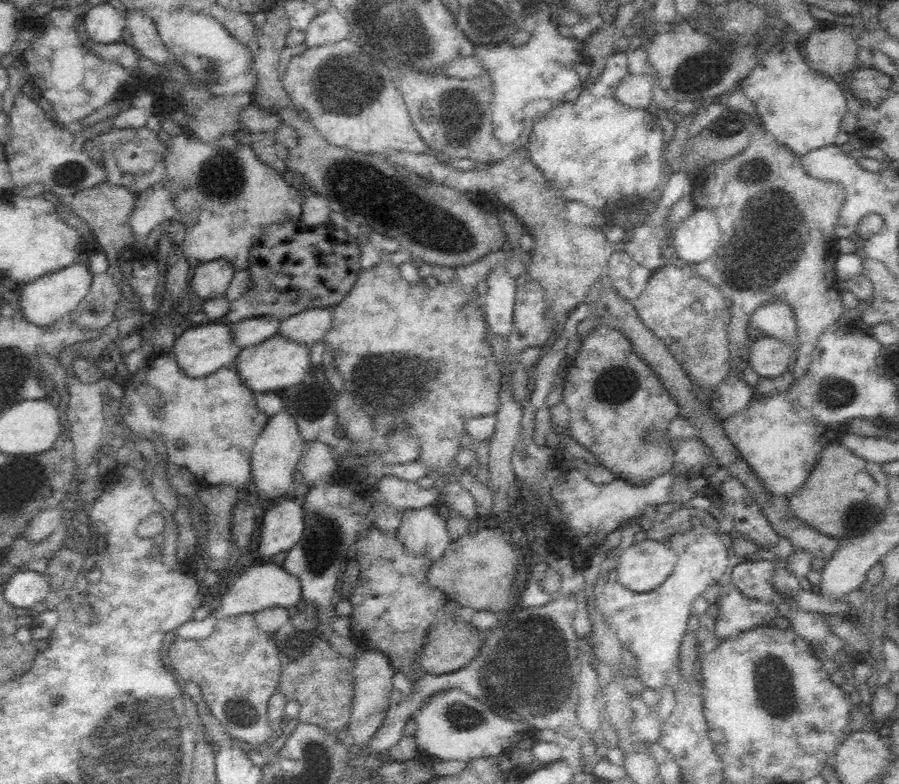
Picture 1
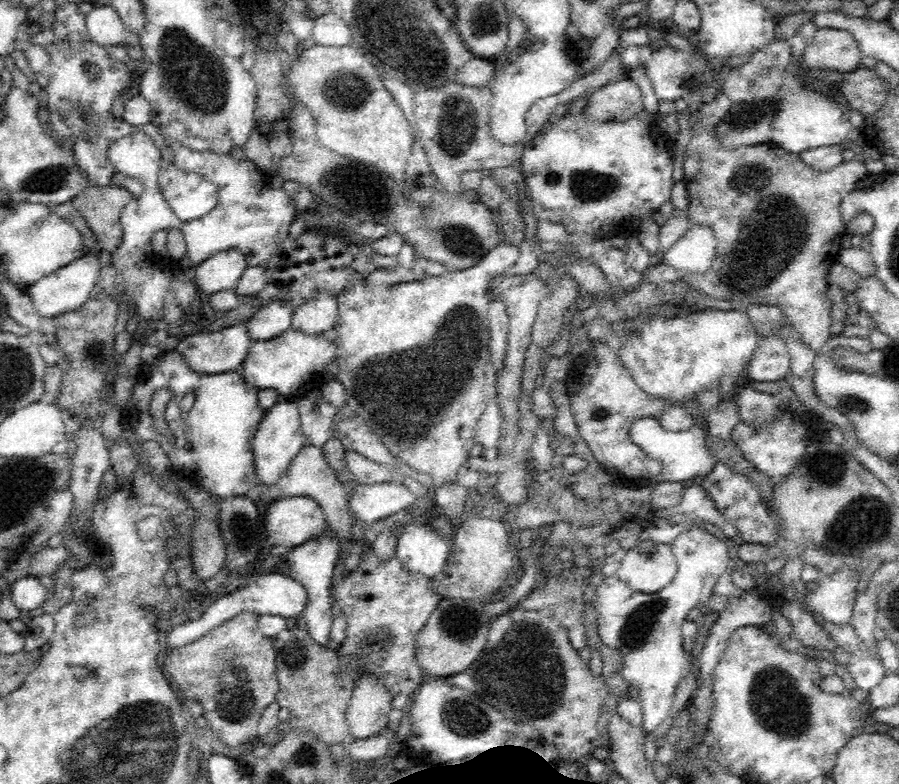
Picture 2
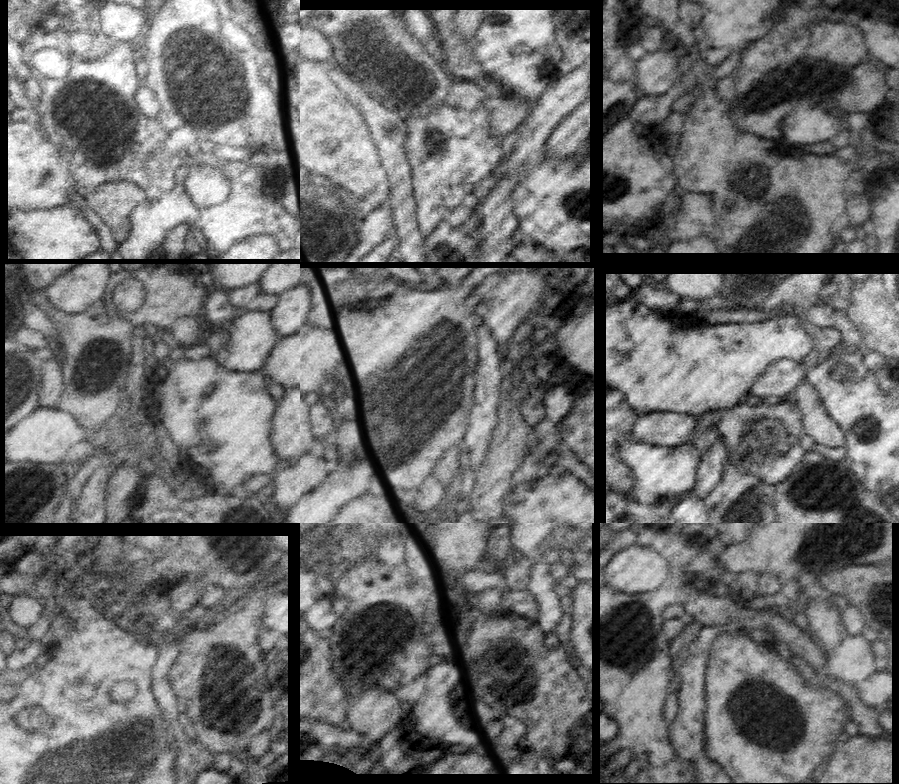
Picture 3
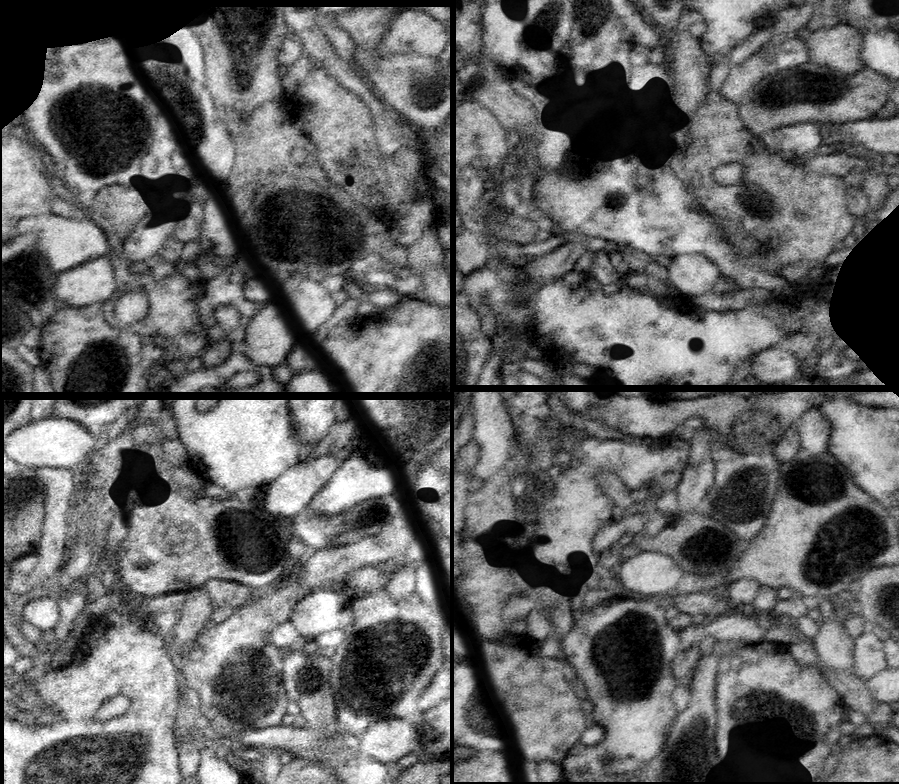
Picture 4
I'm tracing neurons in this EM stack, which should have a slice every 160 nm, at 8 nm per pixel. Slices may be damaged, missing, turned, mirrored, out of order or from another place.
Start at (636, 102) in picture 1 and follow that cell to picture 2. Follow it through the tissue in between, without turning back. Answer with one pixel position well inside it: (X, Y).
(621, 101)

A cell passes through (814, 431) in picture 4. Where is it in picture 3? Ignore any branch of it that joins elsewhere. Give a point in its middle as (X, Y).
(817, 424)

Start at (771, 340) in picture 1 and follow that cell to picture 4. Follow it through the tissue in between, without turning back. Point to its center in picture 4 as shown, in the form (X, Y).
(776, 366)

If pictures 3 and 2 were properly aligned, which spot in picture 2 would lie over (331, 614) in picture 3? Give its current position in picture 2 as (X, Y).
(326, 628)

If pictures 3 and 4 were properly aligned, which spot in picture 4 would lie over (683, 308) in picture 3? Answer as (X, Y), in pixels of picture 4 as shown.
(680, 290)

